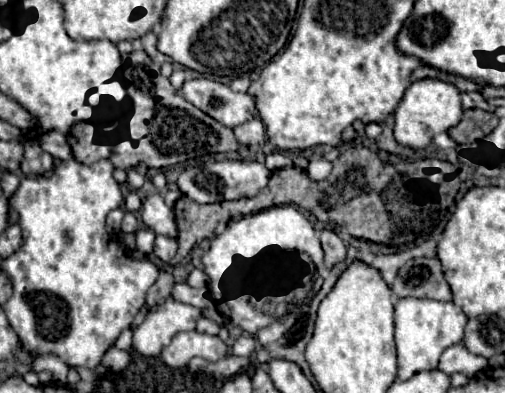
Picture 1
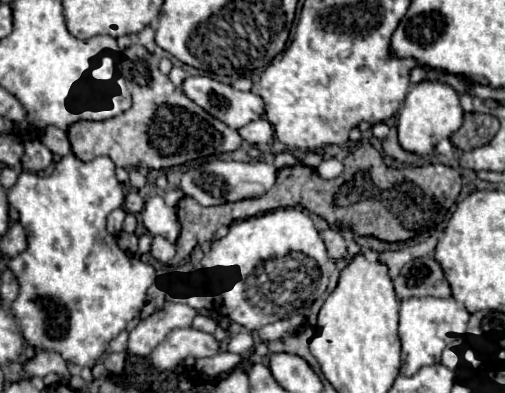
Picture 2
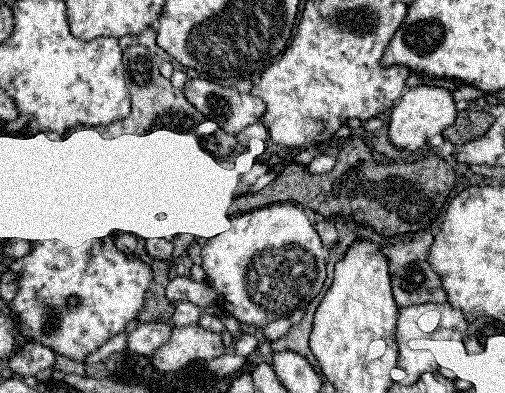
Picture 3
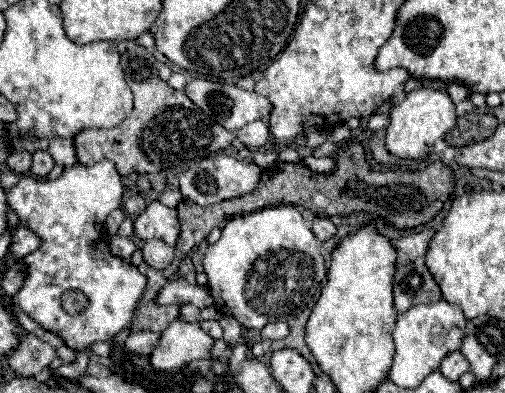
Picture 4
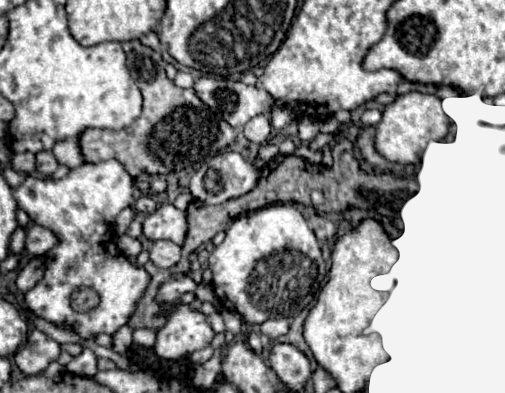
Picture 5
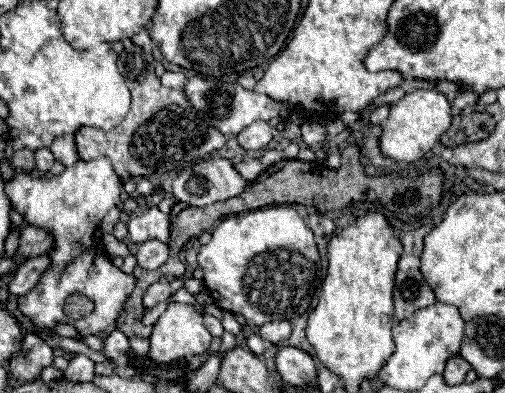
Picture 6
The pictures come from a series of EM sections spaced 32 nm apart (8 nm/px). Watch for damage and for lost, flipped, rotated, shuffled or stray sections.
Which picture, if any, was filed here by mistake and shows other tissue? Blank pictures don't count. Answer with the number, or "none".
none

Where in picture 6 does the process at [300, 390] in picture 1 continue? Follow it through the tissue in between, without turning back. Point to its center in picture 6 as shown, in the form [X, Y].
[296, 367]

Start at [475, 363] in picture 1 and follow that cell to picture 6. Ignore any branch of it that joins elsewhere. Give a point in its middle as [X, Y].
[457, 370]

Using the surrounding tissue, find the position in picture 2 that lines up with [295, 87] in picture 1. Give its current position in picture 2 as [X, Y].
[298, 89]

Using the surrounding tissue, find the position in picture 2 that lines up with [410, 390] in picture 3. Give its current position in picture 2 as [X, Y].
[412, 382]

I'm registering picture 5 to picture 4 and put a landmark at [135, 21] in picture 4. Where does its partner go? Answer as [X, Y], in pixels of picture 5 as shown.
[141, 21]

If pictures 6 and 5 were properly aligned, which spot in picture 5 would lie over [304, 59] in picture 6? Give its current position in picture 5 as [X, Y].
[300, 55]

